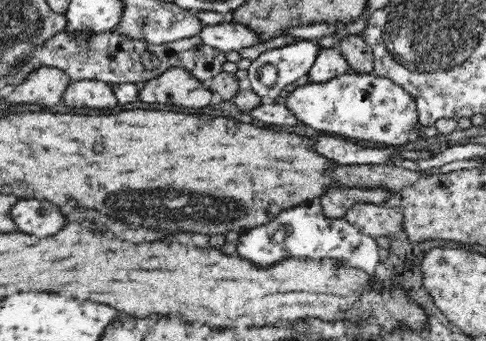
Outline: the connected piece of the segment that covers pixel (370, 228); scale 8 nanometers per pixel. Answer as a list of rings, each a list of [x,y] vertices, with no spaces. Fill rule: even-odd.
[[[357,203],[347,209],[344,218],[361,233],[376,237],[389,237],[402,229],[403,214],[391,205]]]

